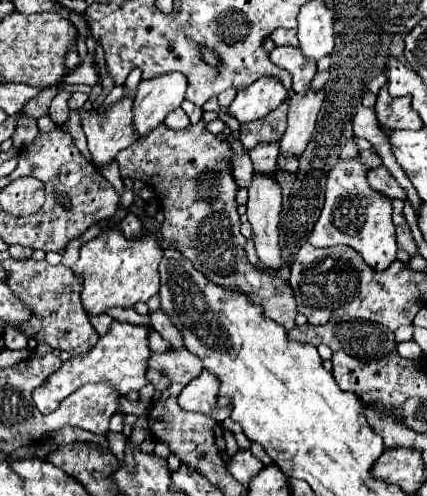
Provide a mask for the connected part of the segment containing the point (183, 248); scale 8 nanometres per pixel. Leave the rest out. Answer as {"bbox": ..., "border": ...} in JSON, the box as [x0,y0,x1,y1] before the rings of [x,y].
{"bbox":[117,118,297,332],"border":[[[201,118],[199,124],[183,130],[171,130],[159,124],[153,132],[137,138],[129,148],[117,154],[121,176],[139,178],[149,184],[165,214],[161,226],[163,242],[179,248],[179,252],[207,280],[225,290],[249,296],[251,302],[263,308],[263,316],[285,326],[289,332],[295,326],[297,304],[287,280],[269,276],[257,270],[245,256],[245,236],[239,232],[239,214],[235,204],[237,184],[231,176],[231,146],[219,142]]]}

